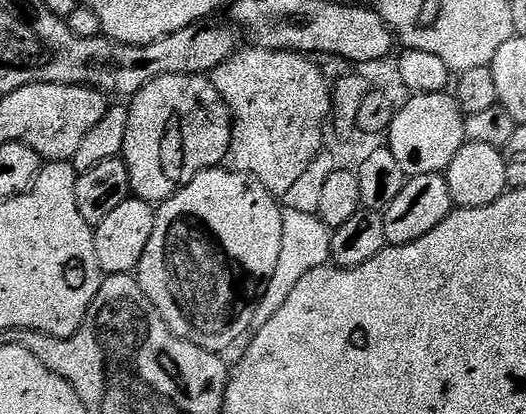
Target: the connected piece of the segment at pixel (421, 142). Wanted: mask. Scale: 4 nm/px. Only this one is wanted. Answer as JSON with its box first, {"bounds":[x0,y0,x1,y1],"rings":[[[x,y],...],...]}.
{"bounds":[388,92,467,178],"rings":[[[449,92],[423,93],[411,96],[406,106],[394,114],[394,122],[388,130],[388,148],[396,155],[396,163],[406,172],[407,178],[428,175],[429,173],[445,174],[447,167],[456,159],[456,155],[467,144],[464,135],[466,118],[457,101]]]}

